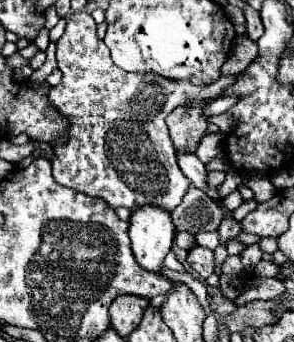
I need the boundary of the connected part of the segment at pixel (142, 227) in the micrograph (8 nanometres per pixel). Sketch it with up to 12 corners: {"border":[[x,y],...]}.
{"border":[[136,207],[128,237],[136,261],[160,271],[174,239],[170,213]]}

